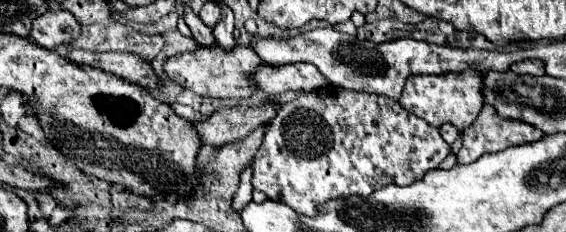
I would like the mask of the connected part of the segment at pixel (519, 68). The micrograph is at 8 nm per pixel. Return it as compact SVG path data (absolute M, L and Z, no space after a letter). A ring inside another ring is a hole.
M528 59L528 61L520 61L520 63L512 63L512 71L518 75L540 77L540 75L544 75L544 63L540 59Z

